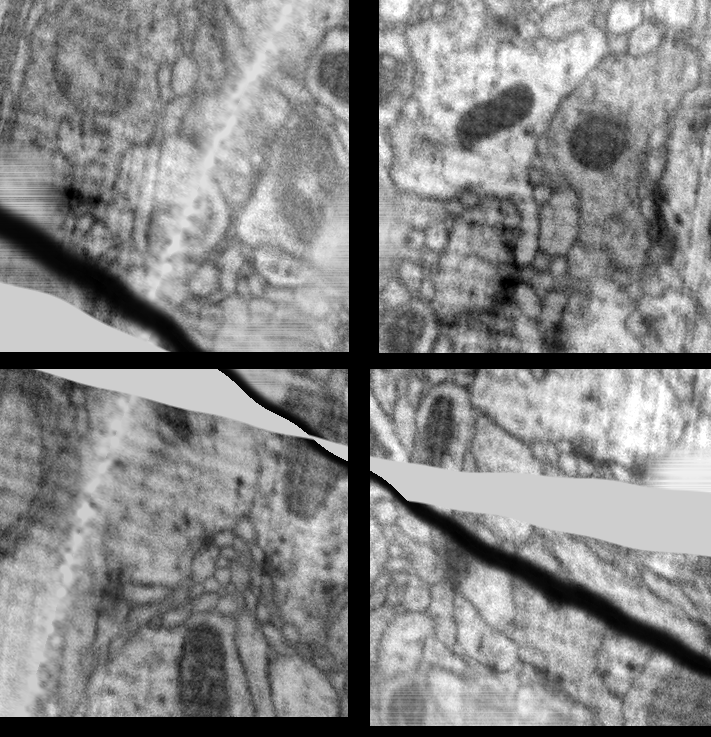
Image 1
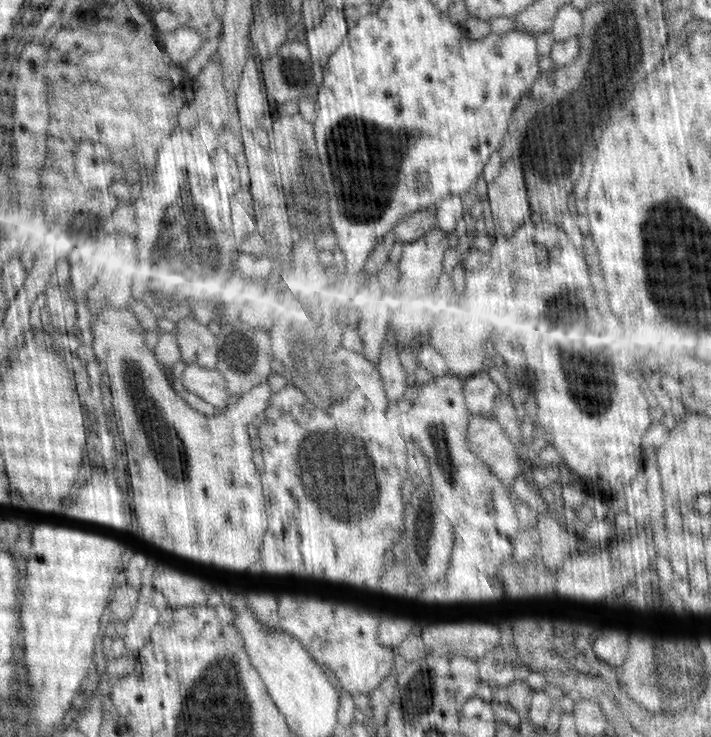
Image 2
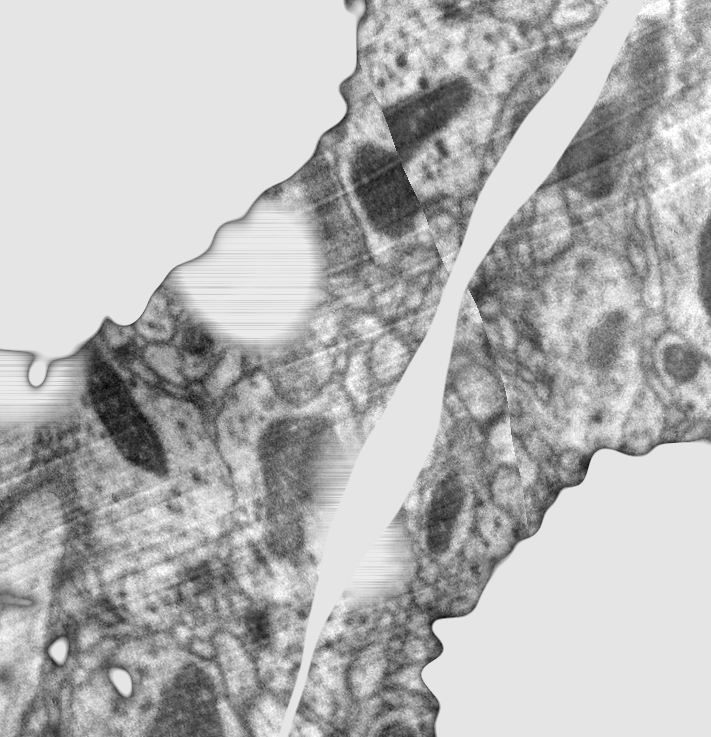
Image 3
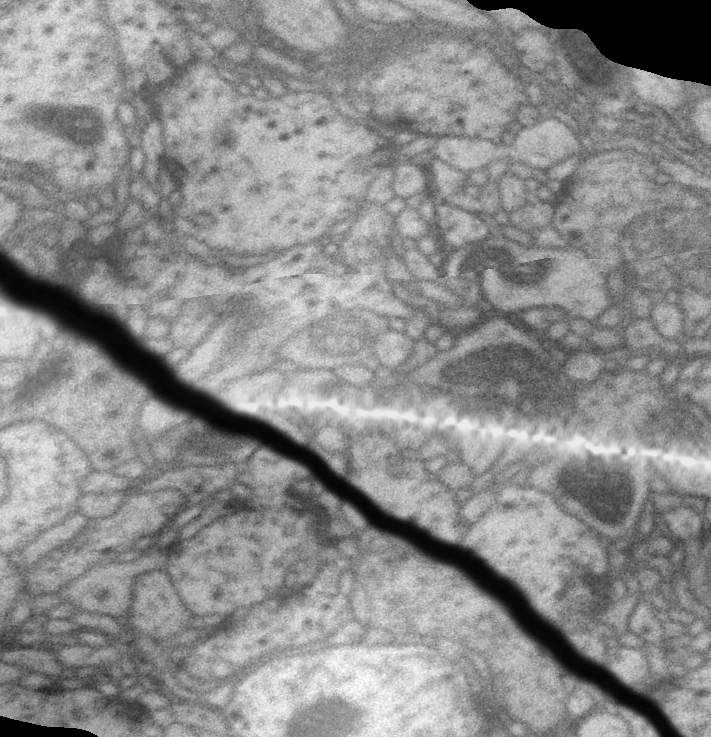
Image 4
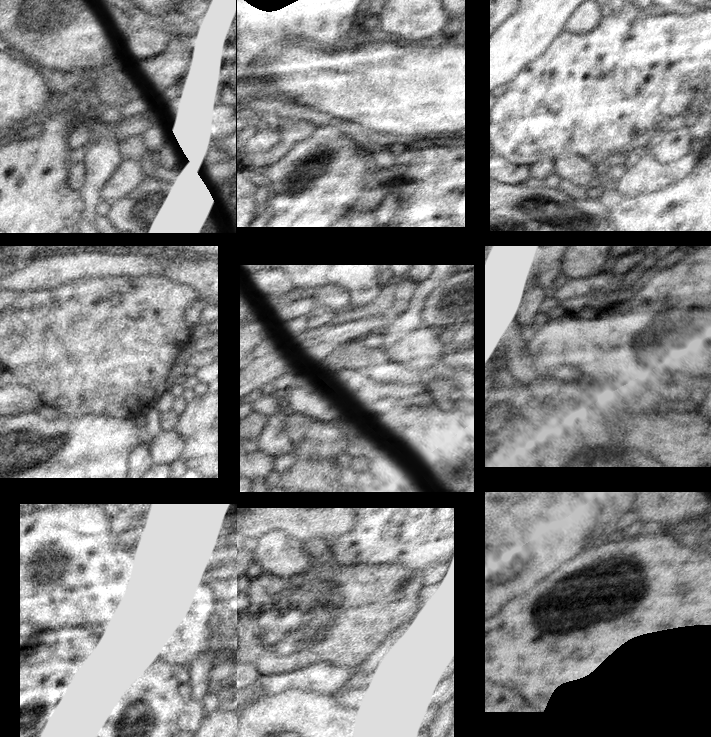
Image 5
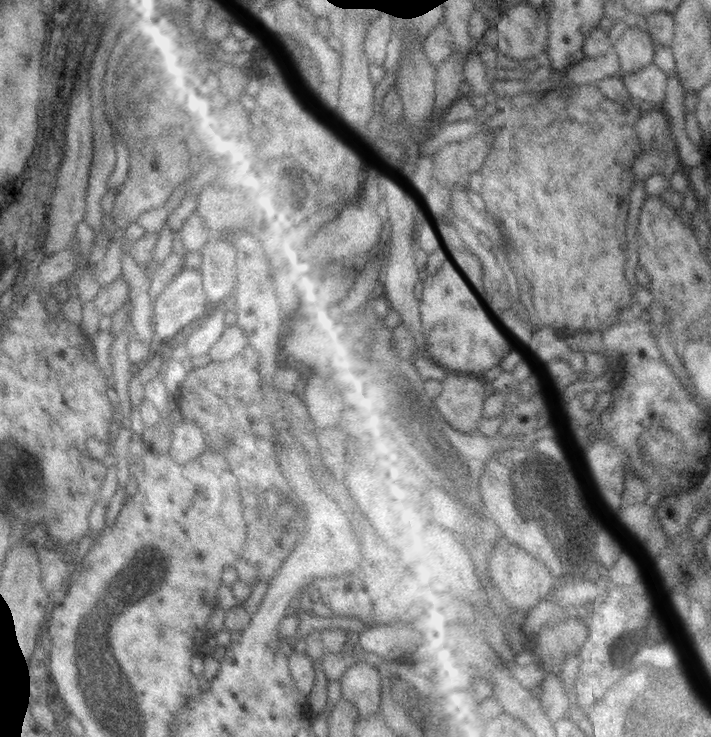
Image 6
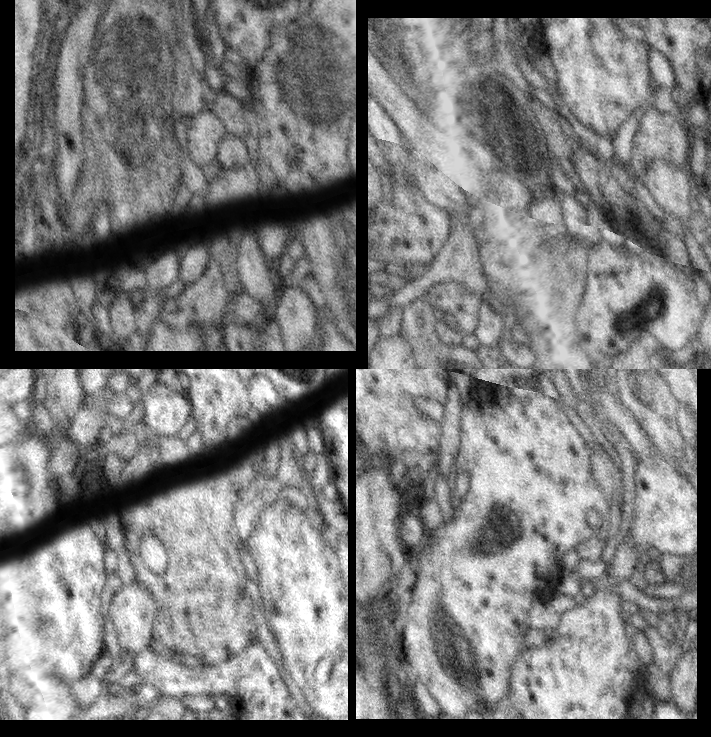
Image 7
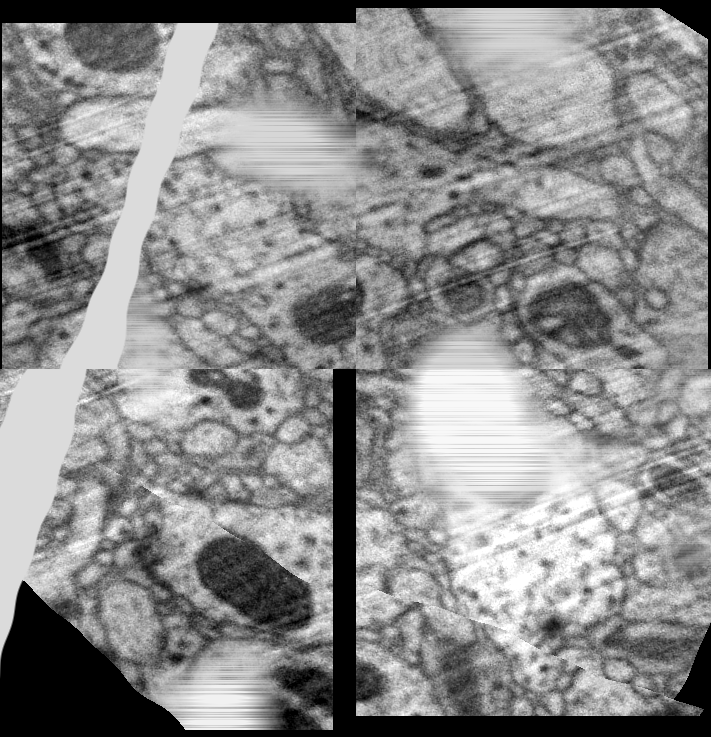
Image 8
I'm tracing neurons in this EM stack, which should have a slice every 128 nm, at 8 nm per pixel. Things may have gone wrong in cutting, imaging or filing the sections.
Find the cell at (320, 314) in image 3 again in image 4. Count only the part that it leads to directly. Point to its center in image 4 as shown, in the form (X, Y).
(391, 345)

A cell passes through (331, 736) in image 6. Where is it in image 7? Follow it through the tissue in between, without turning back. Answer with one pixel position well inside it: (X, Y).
(686, 677)

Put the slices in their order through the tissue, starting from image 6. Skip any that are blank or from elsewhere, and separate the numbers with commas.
6, 7, 4, 1, 3, 2, 8, 5

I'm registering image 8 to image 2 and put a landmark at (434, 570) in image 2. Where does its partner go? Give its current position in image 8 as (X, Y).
(202, 356)

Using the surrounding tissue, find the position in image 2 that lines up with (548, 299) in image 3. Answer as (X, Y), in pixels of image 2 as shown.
(506, 303)

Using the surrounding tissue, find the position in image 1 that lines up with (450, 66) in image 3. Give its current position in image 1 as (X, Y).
(512, 72)

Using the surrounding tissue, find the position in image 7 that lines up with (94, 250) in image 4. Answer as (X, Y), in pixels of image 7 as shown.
(650, 609)

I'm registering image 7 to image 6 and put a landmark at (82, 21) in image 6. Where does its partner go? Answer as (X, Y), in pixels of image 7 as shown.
(71, 15)

